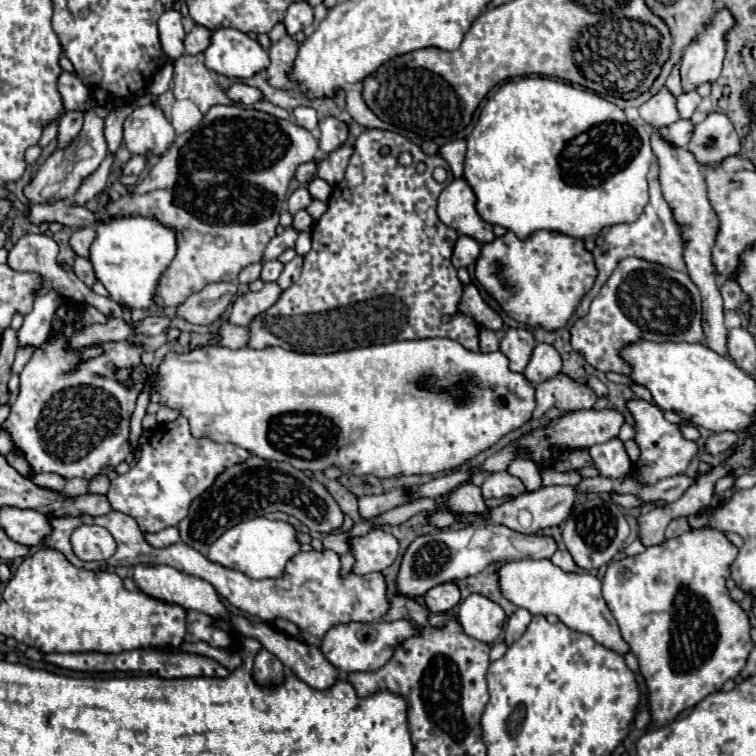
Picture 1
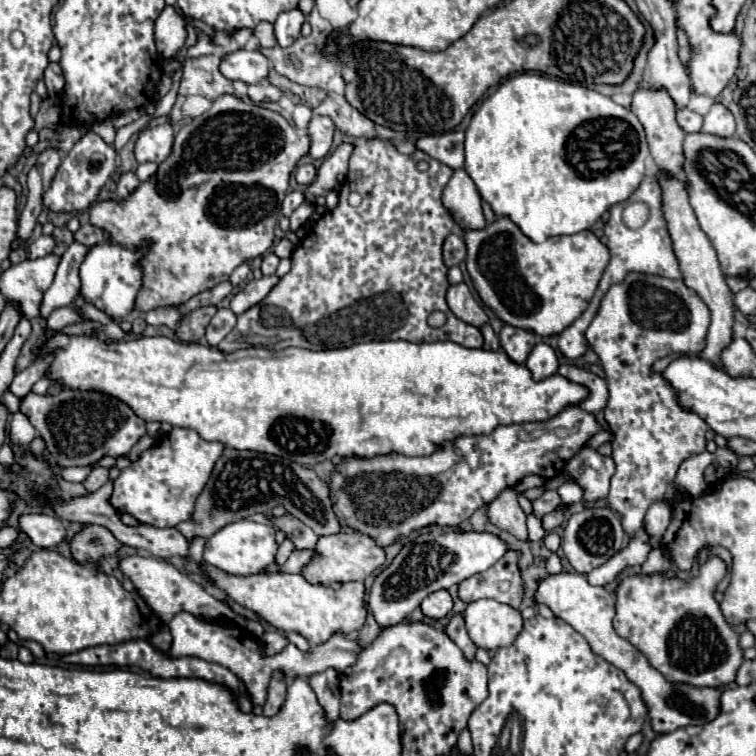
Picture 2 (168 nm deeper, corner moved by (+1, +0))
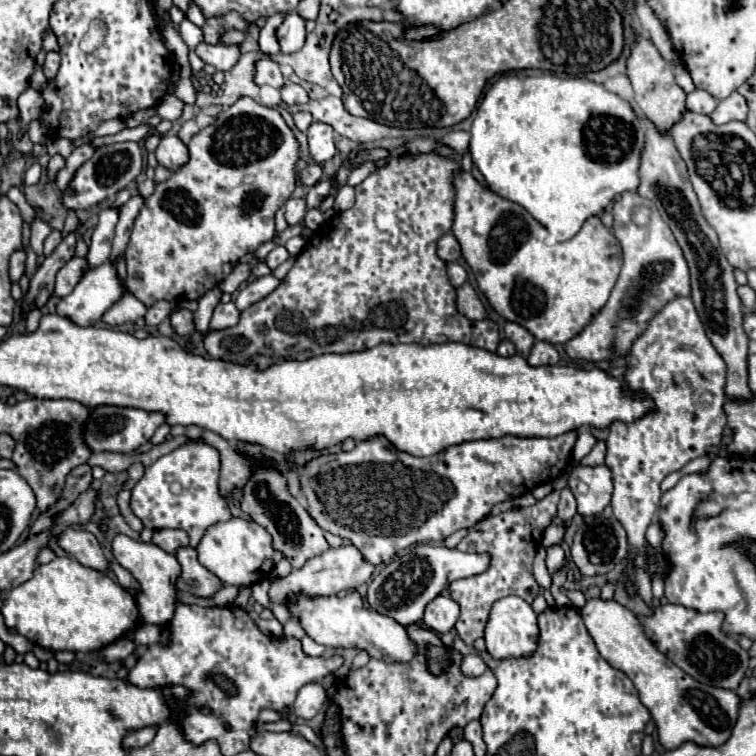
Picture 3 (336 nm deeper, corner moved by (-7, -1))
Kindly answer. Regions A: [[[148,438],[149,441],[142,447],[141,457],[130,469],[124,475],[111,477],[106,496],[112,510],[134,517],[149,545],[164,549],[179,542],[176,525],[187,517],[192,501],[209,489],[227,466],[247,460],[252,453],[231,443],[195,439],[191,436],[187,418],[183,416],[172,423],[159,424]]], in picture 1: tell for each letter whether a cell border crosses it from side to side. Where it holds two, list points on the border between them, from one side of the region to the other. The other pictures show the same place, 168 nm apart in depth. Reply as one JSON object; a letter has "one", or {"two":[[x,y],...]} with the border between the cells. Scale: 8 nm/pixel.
{"A":{"two":[[176,526],[169,526],[157,532],[144,532]]}}

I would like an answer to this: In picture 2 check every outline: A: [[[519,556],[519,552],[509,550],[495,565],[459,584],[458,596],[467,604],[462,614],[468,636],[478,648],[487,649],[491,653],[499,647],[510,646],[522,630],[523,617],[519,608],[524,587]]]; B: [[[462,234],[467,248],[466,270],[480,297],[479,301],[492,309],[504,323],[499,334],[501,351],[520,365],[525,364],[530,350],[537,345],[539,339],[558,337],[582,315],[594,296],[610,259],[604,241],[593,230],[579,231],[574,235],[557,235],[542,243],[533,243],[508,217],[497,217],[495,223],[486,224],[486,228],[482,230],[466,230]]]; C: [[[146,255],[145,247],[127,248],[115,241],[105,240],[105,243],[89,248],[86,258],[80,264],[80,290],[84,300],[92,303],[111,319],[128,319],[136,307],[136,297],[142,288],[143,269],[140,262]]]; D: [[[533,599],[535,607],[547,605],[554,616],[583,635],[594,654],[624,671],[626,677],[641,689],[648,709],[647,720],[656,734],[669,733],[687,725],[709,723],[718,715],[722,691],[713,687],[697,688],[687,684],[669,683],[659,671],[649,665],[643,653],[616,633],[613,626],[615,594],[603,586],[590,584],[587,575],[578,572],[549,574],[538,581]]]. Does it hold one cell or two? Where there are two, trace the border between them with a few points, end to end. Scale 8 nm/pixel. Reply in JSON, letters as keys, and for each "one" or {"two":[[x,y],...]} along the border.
{"A":{"two":[[467,604],[477,598],[489,597],[518,609]]},"B":{"two":[[504,324],[528,328],[538,339]]},"C":"one","D":"one"}

